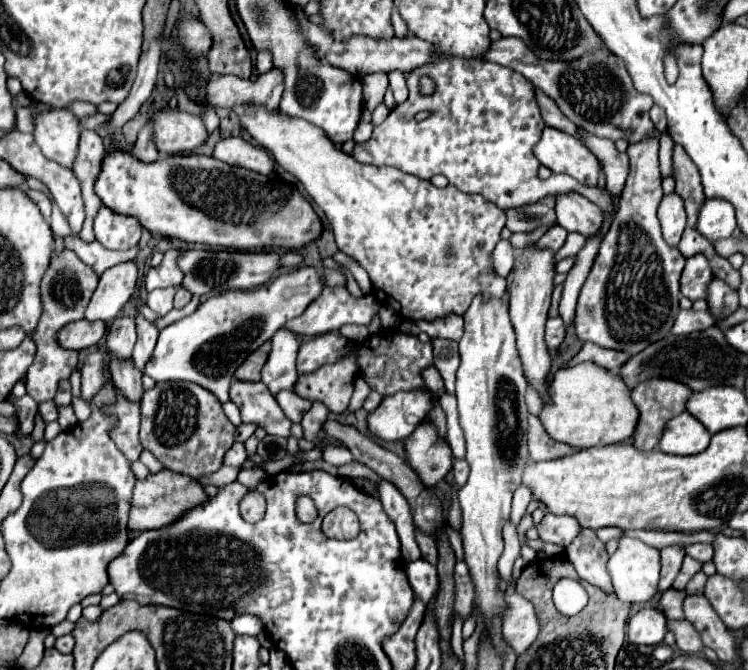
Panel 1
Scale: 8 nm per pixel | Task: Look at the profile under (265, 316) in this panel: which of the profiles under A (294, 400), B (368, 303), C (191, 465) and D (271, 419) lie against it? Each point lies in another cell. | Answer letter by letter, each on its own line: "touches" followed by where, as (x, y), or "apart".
A: apart
B: touches (305, 308)
C: touches (193, 383)
D: touches (229, 388)

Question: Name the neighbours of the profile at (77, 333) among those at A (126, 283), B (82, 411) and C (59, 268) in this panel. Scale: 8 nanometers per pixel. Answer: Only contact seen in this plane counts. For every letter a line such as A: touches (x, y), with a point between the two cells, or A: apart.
A: touches (96, 319)
B: apart
C: touches (59, 332)

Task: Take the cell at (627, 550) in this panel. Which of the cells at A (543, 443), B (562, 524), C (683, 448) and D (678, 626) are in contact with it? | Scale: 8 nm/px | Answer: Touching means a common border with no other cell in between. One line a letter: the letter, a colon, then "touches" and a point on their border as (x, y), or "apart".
A: apart
B: apart
C: apart
D: apart

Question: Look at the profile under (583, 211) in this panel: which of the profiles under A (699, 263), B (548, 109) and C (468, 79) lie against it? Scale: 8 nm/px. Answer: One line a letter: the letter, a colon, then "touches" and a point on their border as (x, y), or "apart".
A: apart
B: apart
C: touches (583, 196)

